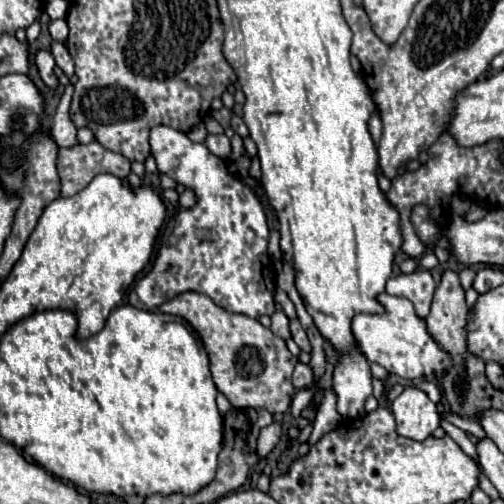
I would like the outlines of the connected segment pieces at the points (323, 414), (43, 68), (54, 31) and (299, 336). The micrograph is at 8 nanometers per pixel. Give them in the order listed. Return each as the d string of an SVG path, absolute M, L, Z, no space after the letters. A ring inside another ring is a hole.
M324 388L324 394L320 398L320 408L314 420L314 430L308 438L310 444L318 442L318 438L330 430L334 430L342 422L342 416L336 410L336 394L332 388Z
M38 52L38 54L36 54L36 64L38 64L38 72L40 72L42 82L44 82L48 88L56 90L60 82L58 82L58 78L56 78L56 74L54 74L56 62L54 62L52 54L50 54L50 52Z
M52 20L50 22L50 34L52 34L54 40L66 42L66 38L68 38L68 24L66 24L66 20Z
M292 320L290 322L290 330L292 330L292 338L294 338L294 342L302 348L302 352L312 352L312 346L310 346L310 340L308 340L308 336L306 336L306 330L302 328L302 324L298 322L298 320Z

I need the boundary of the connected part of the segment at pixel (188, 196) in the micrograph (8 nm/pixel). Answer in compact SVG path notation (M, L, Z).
M178 186L178 194L180 194L180 206L182 208L192 208L192 206L196 206L196 194L194 194L194 190L190 190L190 188L180 188Z

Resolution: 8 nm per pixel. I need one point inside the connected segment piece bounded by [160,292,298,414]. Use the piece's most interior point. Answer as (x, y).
(253, 368)

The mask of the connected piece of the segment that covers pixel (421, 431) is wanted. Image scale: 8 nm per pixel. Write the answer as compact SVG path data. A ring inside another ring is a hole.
M404 388L392 402L392 412L396 418L396 432L410 440L422 442L440 426L436 404L416 388Z

